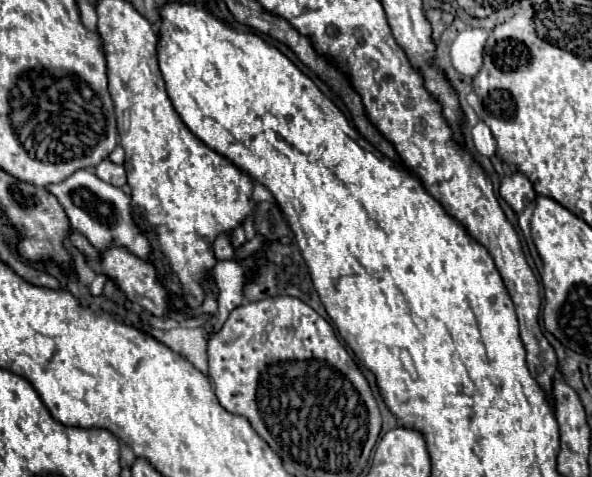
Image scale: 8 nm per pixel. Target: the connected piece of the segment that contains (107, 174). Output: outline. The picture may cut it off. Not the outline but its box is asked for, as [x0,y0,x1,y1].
[94,159,126,187]

